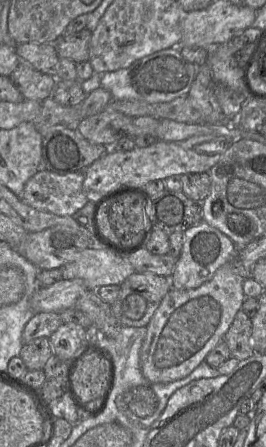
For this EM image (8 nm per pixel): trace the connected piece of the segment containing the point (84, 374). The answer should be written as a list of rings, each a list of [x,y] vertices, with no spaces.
[[[91,352],[76,365],[71,381],[78,400],[93,411],[100,407],[107,388],[109,363],[101,355]]]

